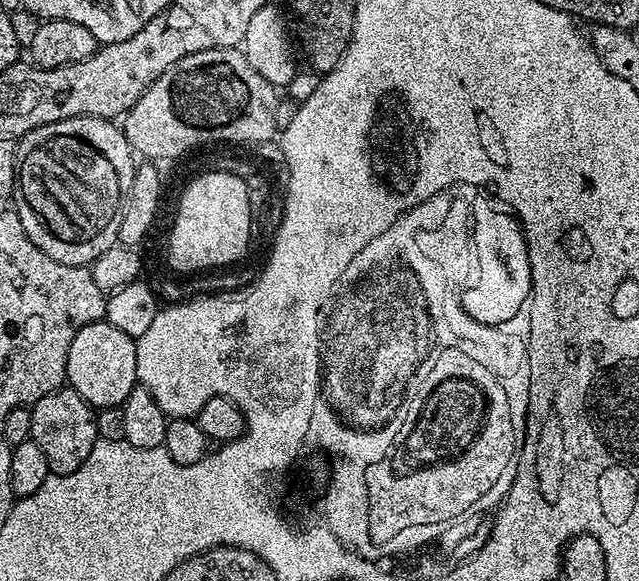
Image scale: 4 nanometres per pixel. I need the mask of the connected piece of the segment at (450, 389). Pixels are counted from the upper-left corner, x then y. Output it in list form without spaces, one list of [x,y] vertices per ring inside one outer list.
[[[448,379],[439,384],[425,402],[415,423],[403,437],[403,467],[415,470],[455,459],[476,439],[483,425],[485,411],[486,401],[480,388],[469,380]]]

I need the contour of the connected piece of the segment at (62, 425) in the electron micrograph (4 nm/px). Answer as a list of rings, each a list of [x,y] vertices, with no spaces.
[[[65,386],[38,398],[38,402],[31,405],[31,409],[30,439],[42,446],[49,473],[54,476],[68,476],[74,470],[78,470],[78,466],[82,466],[82,462],[90,458],[90,450],[98,446],[96,412],[92,405],[86,403],[72,387]]]

